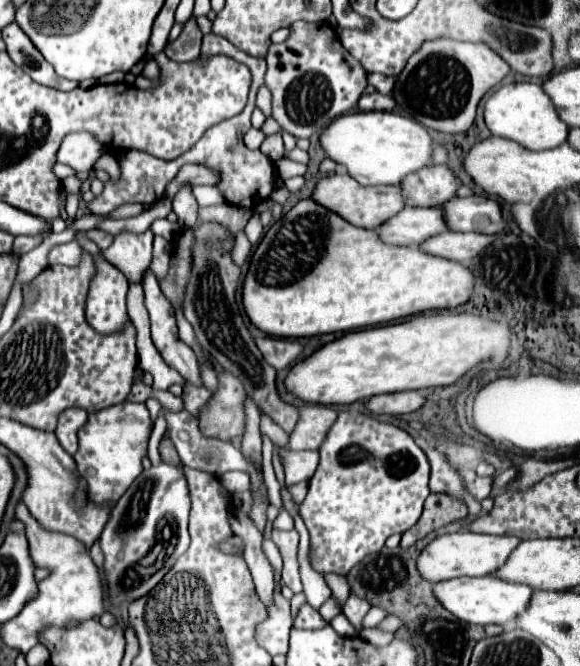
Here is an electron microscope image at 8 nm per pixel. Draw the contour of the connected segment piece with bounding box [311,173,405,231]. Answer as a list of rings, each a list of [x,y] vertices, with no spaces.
[[[333,173],[333,175],[321,177],[317,181],[317,185],[313,187],[313,191],[311,191],[311,199],[315,199],[315,203],[321,203],[323,207],[327,207],[329,211],[335,211],[339,217],[347,219],[351,225],[355,225],[355,227],[367,227],[367,229],[373,229],[373,231],[383,221],[387,221],[389,217],[397,215],[405,207],[399,187],[395,187],[395,185],[363,187],[355,179],[351,179],[347,173],[345,175]]]

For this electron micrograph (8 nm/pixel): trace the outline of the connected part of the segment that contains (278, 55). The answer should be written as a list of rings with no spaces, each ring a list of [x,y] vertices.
[[[299,21],[299,23],[293,23],[289,27],[289,31],[291,33],[283,43],[271,45],[267,51],[265,85],[273,93],[273,103],[271,103],[273,119],[283,127],[283,131],[287,131],[299,139],[299,137],[311,137],[313,133],[327,127],[327,123],[331,123],[335,117],[351,111],[367,87],[367,71],[341,45],[341,41],[337,39],[337,33],[333,31],[333,27],[327,21],[323,21],[323,23]]]

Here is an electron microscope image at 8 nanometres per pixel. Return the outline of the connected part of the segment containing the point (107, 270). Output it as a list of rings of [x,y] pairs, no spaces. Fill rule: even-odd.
[[[77,233],[77,241],[83,245],[83,249],[87,253],[93,255],[93,261],[95,261],[95,275],[89,283],[89,297],[87,297],[87,303],[85,303],[85,317],[87,317],[87,323],[101,335],[111,335],[111,333],[119,333],[127,323],[129,323],[129,315],[127,315],[127,289],[129,289],[129,283],[127,283],[127,277],[111,263],[107,263],[103,257],[101,257],[101,249],[87,241],[85,237],[81,237]]]

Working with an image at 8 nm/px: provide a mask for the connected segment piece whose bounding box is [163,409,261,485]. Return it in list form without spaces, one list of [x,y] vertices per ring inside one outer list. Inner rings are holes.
[[[165,411],[165,417],[167,417],[167,423],[169,423],[169,431],[171,431],[171,439],[179,451],[179,457],[183,461],[183,465],[187,467],[193,467],[193,469],[199,469],[199,471],[207,471],[207,473],[213,473],[213,475],[223,475],[225,471],[231,471],[231,469],[243,469],[251,475],[253,483],[261,483],[261,477],[257,473],[253,473],[253,467],[249,463],[245,463],[245,459],[241,457],[241,453],[231,445],[231,443],[223,443],[221,439],[207,439],[201,431],[199,431],[199,419],[195,419],[195,415],[187,413],[187,411],[179,411],[179,413],[171,413],[171,411]]]

